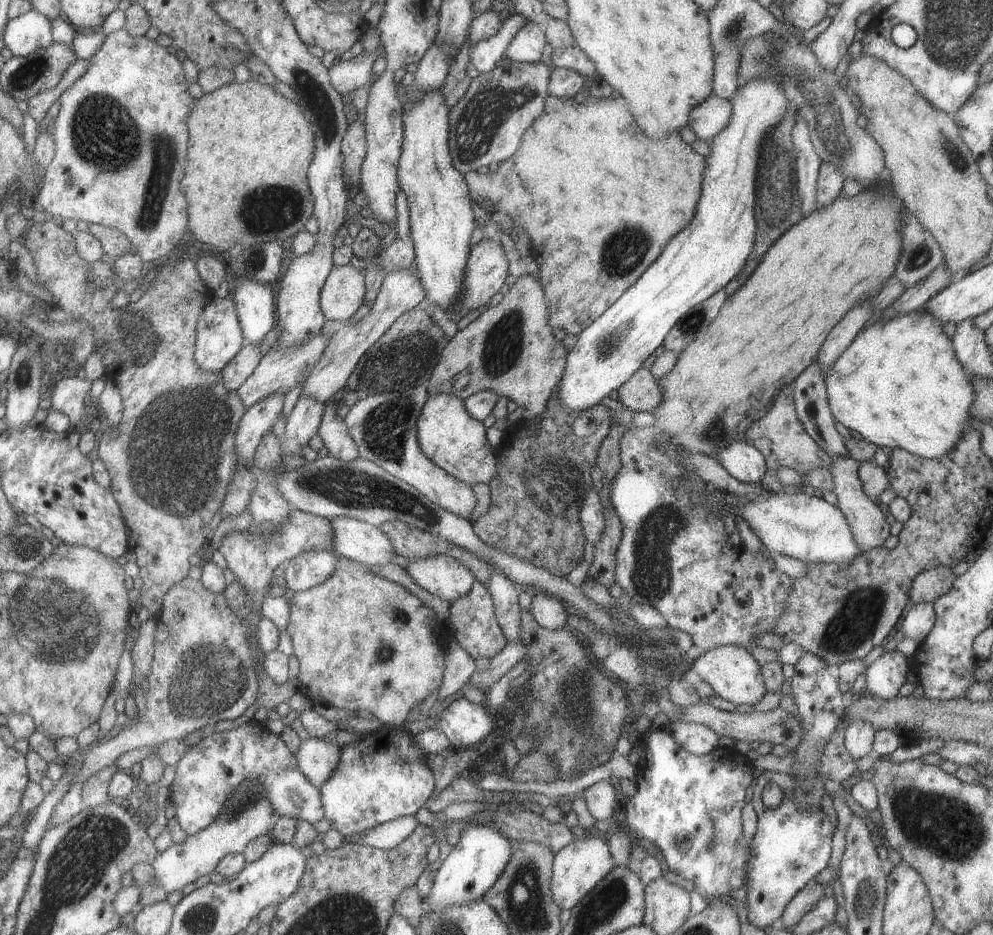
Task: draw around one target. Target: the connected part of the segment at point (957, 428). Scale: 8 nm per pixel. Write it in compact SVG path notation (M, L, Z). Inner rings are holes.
M922 308L888 321L881 318L873 325L862 328L825 377L834 419L878 448L900 448L910 452L910 455L936 461L946 457L963 438L963 433L972 428L968 421L972 417L971 407L976 392L969 375L958 361L953 341L940 324Z

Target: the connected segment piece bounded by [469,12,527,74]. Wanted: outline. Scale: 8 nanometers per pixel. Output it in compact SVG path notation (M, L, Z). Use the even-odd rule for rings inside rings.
M514 12L503 22L502 28L490 36L480 40L476 46L471 46L469 51L470 62L476 68L478 74L486 74L498 64L504 57L506 49L518 30L526 24L527 20Z

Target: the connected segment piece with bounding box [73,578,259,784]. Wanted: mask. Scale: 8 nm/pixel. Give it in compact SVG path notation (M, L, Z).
M182 580L166 592L163 606L157 618L155 652L151 670L147 675L148 693L146 712L137 720L129 721L123 728L117 729L105 743L97 743L88 748L85 762L78 770L76 781L82 784L101 769L111 766L128 751L146 747L158 747L168 740L180 740L195 736L197 730L206 725L215 725L220 721L235 720L257 700L259 694L256 664L252 660L251 648L247 642L243 619L234 613L222 593L206 590L201 580Z

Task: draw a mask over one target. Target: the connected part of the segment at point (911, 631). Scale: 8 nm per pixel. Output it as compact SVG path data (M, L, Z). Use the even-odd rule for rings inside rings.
M932 603L916 604L905 615L901 630L906 638L915 640L920 644L924 642L934 628L936 618L935 607Z

